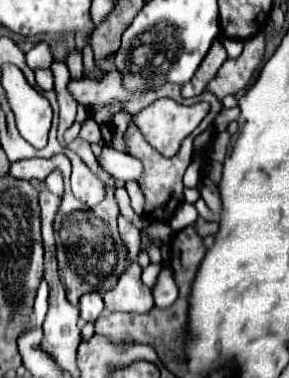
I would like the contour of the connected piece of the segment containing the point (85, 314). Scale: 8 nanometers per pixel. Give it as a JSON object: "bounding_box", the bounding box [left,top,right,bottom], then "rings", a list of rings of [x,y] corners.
{"bounding_box":[80,293,104,321],"rings":[[[86,293],[80,299],[80,317],[82,321],[94,321],[104,311],[104,301],[100,293]]]}

